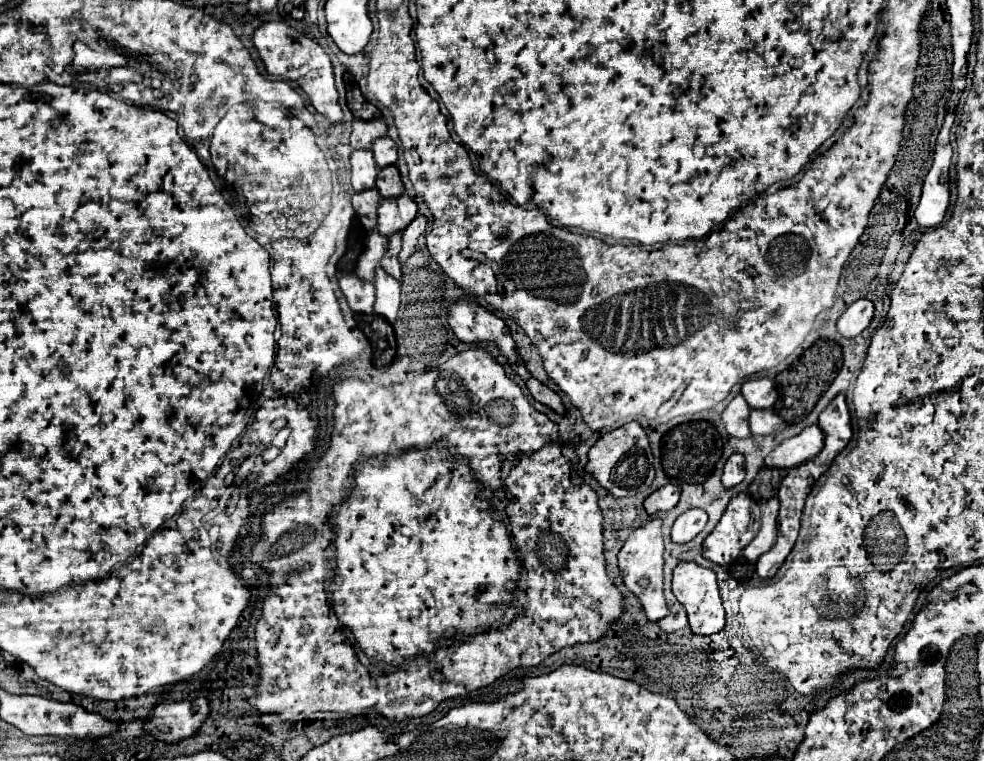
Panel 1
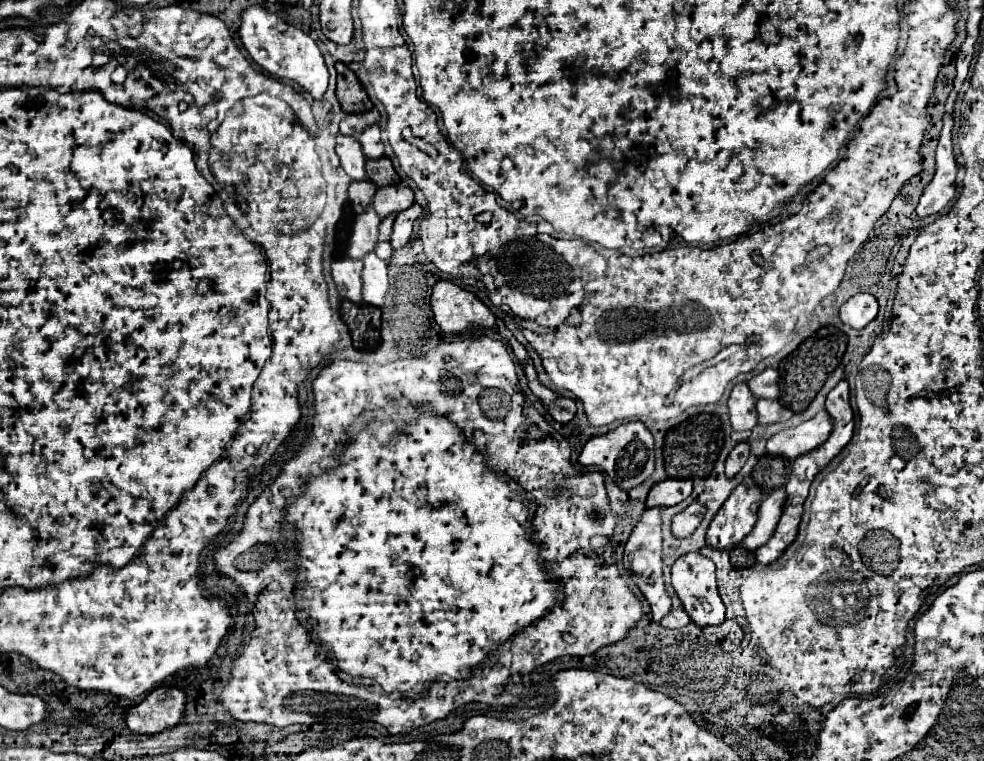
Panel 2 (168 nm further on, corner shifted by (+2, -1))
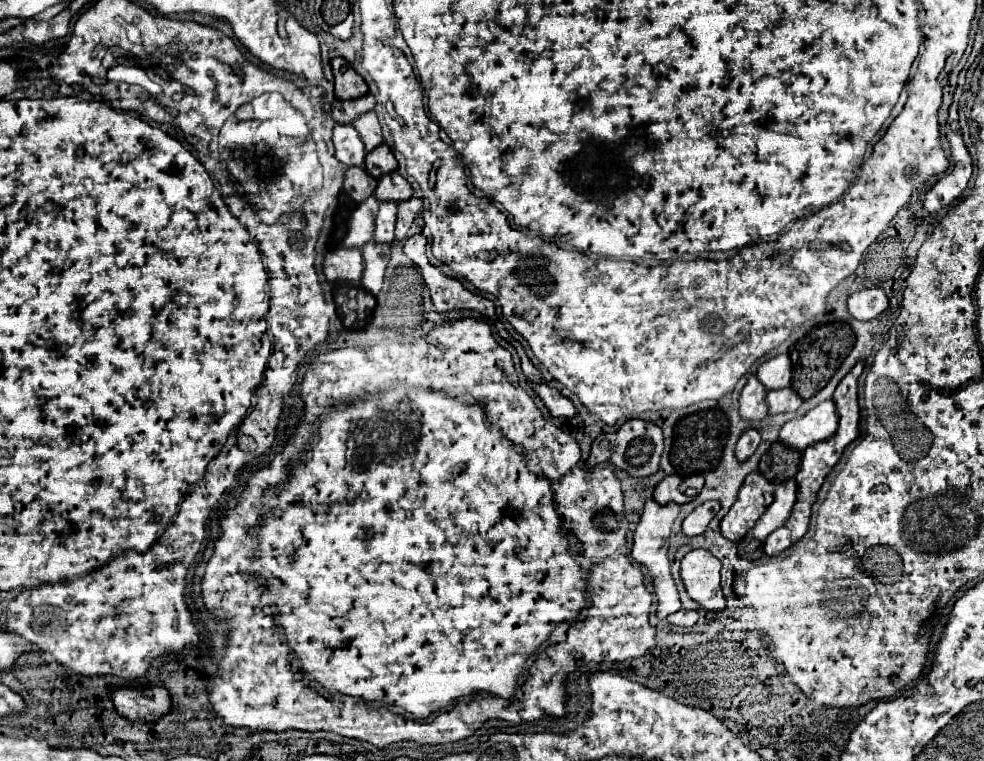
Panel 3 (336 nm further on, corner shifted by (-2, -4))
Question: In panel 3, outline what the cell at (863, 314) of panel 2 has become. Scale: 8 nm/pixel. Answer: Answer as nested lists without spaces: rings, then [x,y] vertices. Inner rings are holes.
[[[871,288],[871,290],[861,290],[855,292],[853,296],[849,296],[847,300],[847,308],[849,314],[861,322],[869,322],[873,318],[877,318],[881,312],[887,310],[887,296],[883,290],[879,288]]]

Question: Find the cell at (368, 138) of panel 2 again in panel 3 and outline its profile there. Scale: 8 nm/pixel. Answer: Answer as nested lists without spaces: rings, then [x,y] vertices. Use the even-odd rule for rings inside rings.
[[[367,112],[367,114],[359,116],[359,118],[353,122],[353,126],[355,126],[355,130],[361,134],[367,152],[371,152],[373,148],[377,148],[377,146],[383,144],[381,126],[379,126],[379,120],[377,120],[375,112]]]

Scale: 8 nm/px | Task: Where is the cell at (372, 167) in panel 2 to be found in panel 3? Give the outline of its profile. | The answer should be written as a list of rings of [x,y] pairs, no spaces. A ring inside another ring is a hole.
[[[381,144],[375,150],[371,150],[365,158],[365,170],[373,178],[381,178],[389,172],[395,172],[397,170],[397,160],[395,160],[391,148],[387,144]]]

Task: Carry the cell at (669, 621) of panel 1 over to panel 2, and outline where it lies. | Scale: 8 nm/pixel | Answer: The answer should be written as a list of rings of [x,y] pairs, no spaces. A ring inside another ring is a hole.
[[[671,609],[663,619],[661,619],[661,625],[663,627],[669,627],[669,629],[679,629],[679,627],[685,627],[689,623],[689,615],[683,611],[683,609]]]

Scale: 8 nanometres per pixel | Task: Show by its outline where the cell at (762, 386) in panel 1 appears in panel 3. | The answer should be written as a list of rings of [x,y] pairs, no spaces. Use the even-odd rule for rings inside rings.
[[[781,354],[777,358],[763,362],[757,370],[757,378],[767,390],[789,388],[789,384],[791,384],[791,360],[789,360],[789,356]]]

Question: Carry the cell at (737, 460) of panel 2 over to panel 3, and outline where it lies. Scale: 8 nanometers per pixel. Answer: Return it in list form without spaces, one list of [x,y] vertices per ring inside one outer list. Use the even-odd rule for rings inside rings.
[[[749,428],[749,430],[739,438],[739,442],[737,442],[737,448],[735,448],[737,460],[739,460],[739,462],[745,462],[745,460],[757,450],[759,442],[761,442],[759,432],[753,430],[753,428]]]

